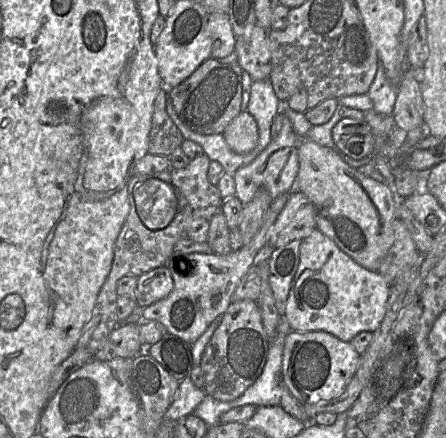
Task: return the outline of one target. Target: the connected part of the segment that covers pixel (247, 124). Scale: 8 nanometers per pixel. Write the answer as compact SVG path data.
M241 111L225 128L223 135L229 148L237 154L253 150L259 139L257 123L247 111Z

